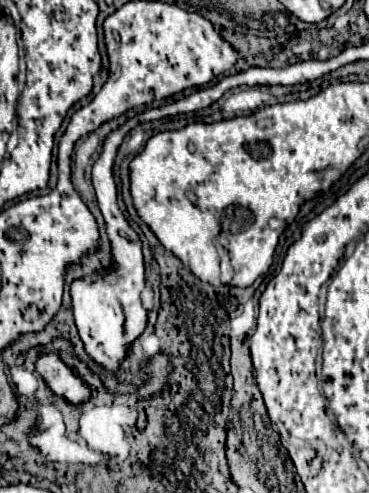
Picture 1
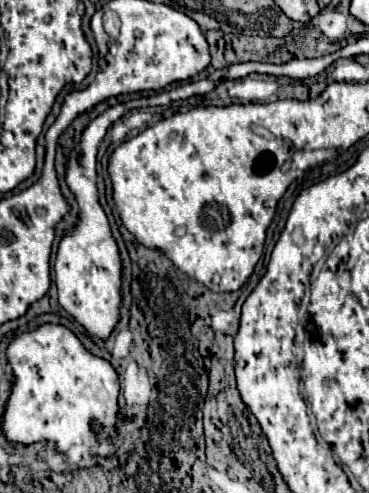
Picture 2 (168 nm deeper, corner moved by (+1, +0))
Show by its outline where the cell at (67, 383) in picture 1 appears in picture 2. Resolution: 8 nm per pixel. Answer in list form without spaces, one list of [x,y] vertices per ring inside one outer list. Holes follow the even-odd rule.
[[[41,325],[39,329],[19,335],[11,341],[7,349],[9,365],[13,367],[13,373],[17,377],[13,395],[9,399],[7,411],[5,411],[5,437],[13,443],[35,443],[35,441],[55,441],[61,451],[67,451],[71,445],[89,445],[93,455],[111,455],[115,453],[115,447],[111,445],[111,437],[115,435],[117,427],[117,395],[119,395],[119,381],[113,367],[93,357],[81,341],[61,325]],[[91,421],[99,421],[101,429],[91,433]]]

